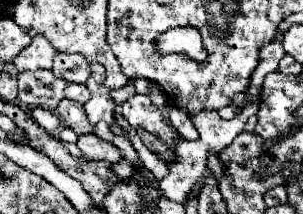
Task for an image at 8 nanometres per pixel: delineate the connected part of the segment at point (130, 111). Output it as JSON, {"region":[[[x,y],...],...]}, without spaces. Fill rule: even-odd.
{"region":[[[136,93],[136,97],[130,97],[130,101],[124,101],[124,105],[120,107],[122,111],[122,117],[132,125],[132,127],[142,127],[146,131],[152,131],[152,133],[158,133],[166,145],[174,151],[176,149],[176,141],[182,139],[180,133],[172,127],[168,127],[164,121],[162,121],[162,115],[160,111],[152,105],[150,97],[148,95],[140,95]]]}

